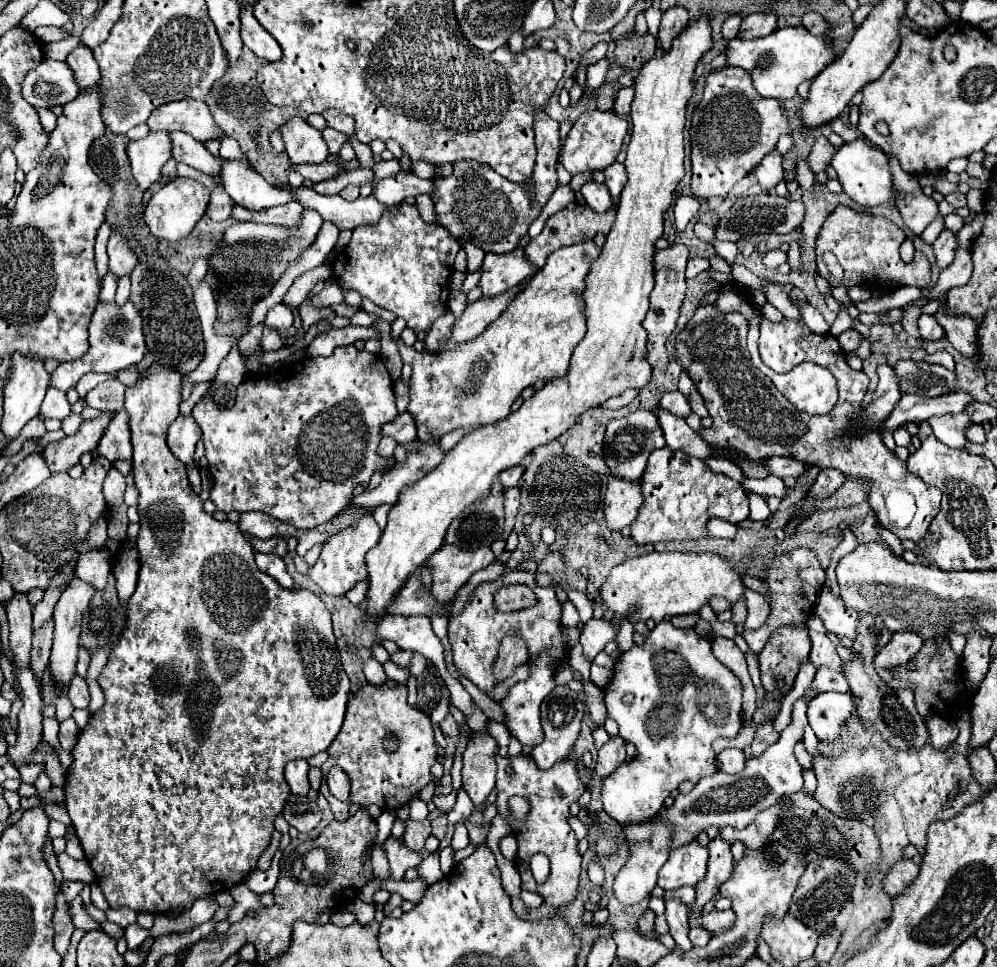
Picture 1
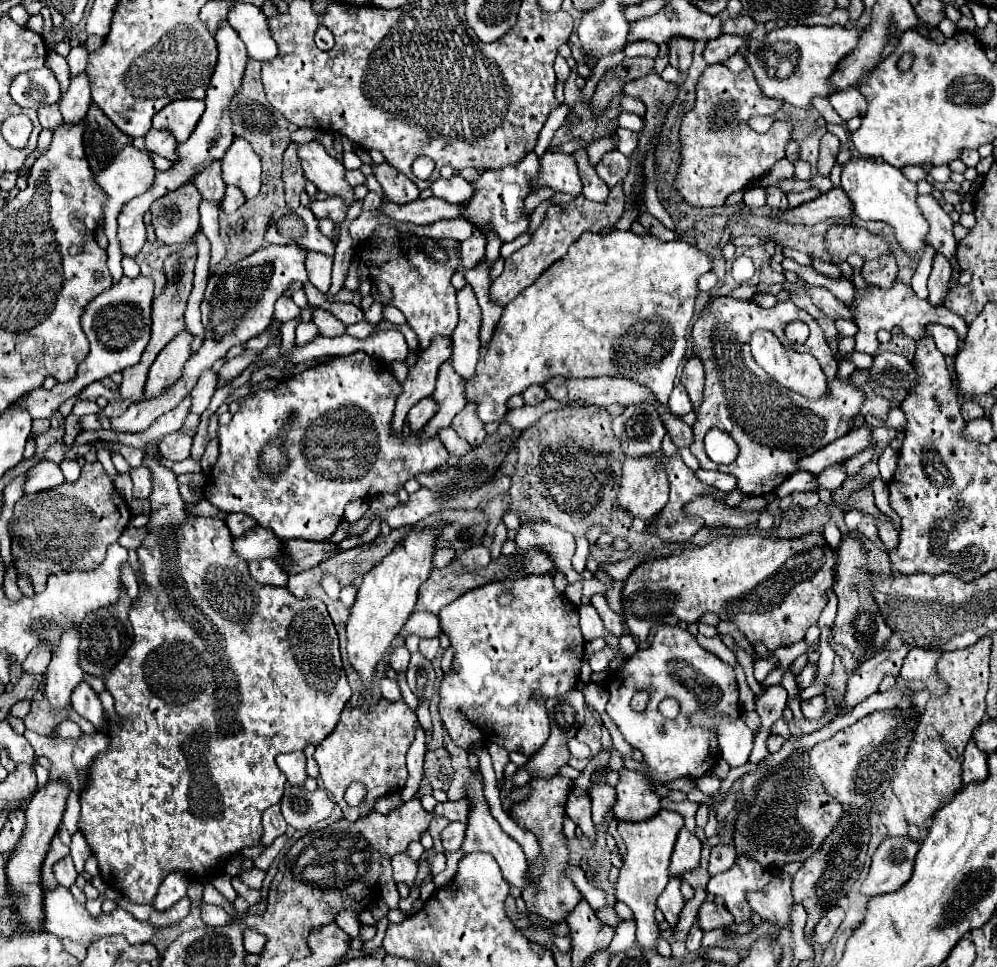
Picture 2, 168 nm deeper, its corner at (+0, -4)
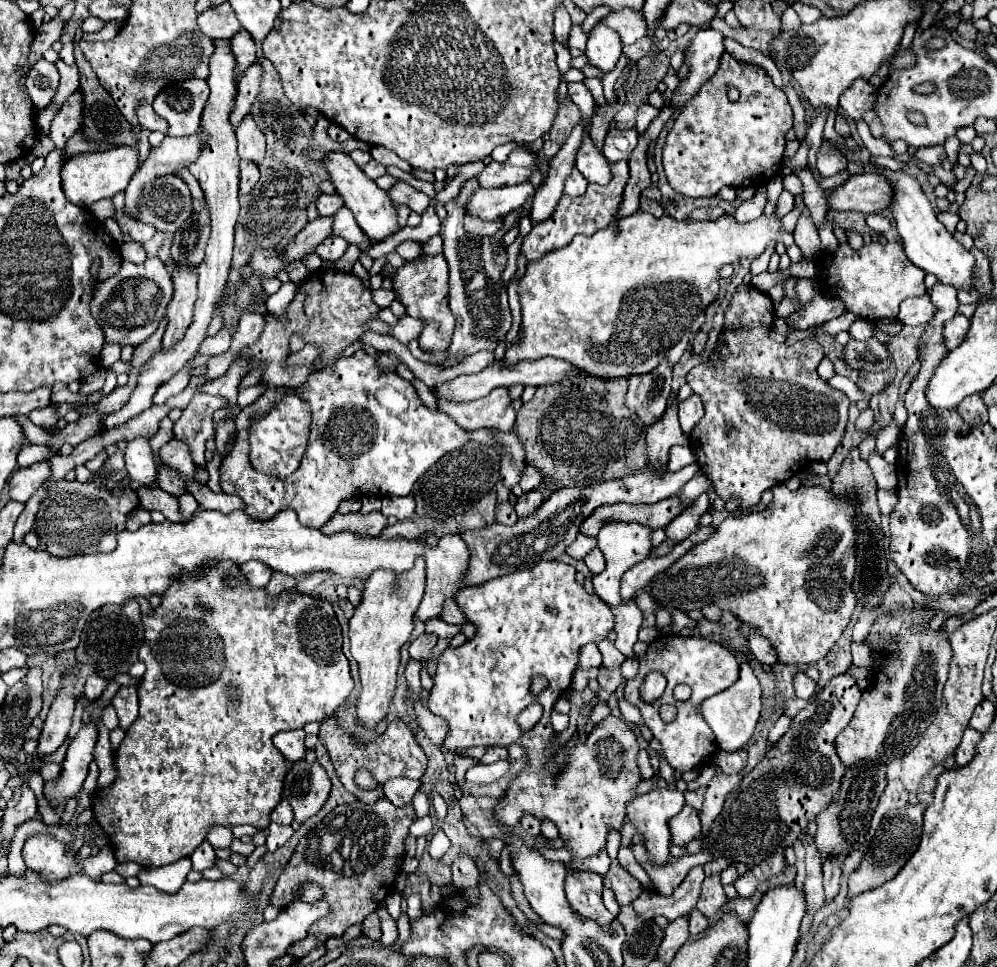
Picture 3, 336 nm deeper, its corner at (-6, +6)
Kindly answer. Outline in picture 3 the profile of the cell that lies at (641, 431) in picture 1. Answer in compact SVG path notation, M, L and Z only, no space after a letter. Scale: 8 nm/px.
M663 362L649 374L629 376L629 390L625 396L627 408L637 414L643 426L651 426L667 410L667 398L671 394L671 366Z

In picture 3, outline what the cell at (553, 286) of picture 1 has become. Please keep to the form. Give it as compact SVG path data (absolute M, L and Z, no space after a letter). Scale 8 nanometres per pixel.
M637 212L633 216L627 218L617 218L609 228L595 232L593 236L575 236L571 240L569 246L557 250L557 252L549 252L547 256L543 256L537 262L531 262L527 266L525 276L519 280L519 300L521 300L521 330L515 338L515 342L511 346L507 346L505 350L505 358L501 360L503 366L513 366L519 364L523 360L539 360L545 356L553 356L553 358L561 358L571 362L573 366L585 370L591 376L597 378L627 378L627 376L635 376L635 374L645 374L645 372L653 372L653 368L657 368L657 364L661 364L661 360L669 360L673 366L679 362L679 358L683 356L685 348L693 342L693 336L701 330L701 324L705 322L705 308L715 300L715 296L719 294L719 268L723 264L733 264L741 258L757 258L759 254L763 254L765 246L769 242L783 242L785 246L791 246L794 243L793 234L785 234L781 232L781 222L773 216L759 216L753 222L747 224L739 224L733 216L721 216L713 222L677 222L671 216L661 216L655 218L653 214L647 212Z

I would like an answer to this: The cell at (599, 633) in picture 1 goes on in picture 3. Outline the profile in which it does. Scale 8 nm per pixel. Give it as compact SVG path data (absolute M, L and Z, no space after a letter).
M667 554L667 556L661 556L661 558L643 560L643 562L635 564L633 568L629 568L625 572L625 576L621 578L621 600L623 602L631 600L635 590L641 590L651 580L651 576L655 576L657 572L669 568L675 560L677 560L675 554Z

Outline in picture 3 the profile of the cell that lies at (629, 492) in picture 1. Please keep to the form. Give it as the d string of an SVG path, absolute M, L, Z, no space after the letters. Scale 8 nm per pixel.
M671 404L663 418L647 428L647 468L665 472L669 462L669 450L673 446L689 446L687 434L677 420L677 404Z

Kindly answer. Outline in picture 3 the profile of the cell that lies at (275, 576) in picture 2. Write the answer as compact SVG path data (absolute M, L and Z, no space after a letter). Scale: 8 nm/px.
M249 560L241 566L243 574L249 580L249 586L253 588L265 588L265 584L271 580L273 572L269 572L269 568L265 568L265 564L261 564L259 560Z

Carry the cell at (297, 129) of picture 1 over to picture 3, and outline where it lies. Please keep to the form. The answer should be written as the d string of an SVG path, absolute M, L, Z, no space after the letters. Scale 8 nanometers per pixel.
M329 152L323 158L323 164L325 164L325 170L329 172L329 178L331 178L335 190L343 196L345 206L353 212L359 228L371 240L377 240L377 242L385 240L387 236L391 236L393 232L399 230L399 226L397 226L397 210L395 210L391 198L387 196L385 190L379 190L377 184L363 174L363 170L351 160L349 154L345 154L345 152Z

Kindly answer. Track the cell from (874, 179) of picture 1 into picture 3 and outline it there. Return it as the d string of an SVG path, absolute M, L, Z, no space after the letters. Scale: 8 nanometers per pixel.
M871 162L865 164L865 170L883 176L893 188L889 210L891 210L891 216L895 220L897 234L903 240L903 248L905 248L907 258L915 266L919 266L921 270L935 274L941 282L951 284L955 288L967 288L969 290L973 286L973 280L971 280L973 256L937 220L937 214L933 212L933 206L931 206L929 198L925 196L919 180L909 176L909 174L905 174L905 172L899 172L899 170L893 172L893 170L885 168L885 166L877 166L877 164L871 164Z

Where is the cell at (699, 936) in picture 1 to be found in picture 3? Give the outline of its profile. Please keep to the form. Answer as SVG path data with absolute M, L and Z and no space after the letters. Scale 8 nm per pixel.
M697 908L691 912L691 918L689 918L689 932L691 936L699 936L707 930L709 926L709 920L705 918L705 914L701 914Z

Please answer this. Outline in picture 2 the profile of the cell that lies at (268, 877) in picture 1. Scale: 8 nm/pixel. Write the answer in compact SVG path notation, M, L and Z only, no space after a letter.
M255 866L249 868L249 870L245 870L245 872L241 874L241 880L243 880L247 886L255 888L255 890L261 888L263 878L265 878L265 870L259 870L259 868L255 868Z

